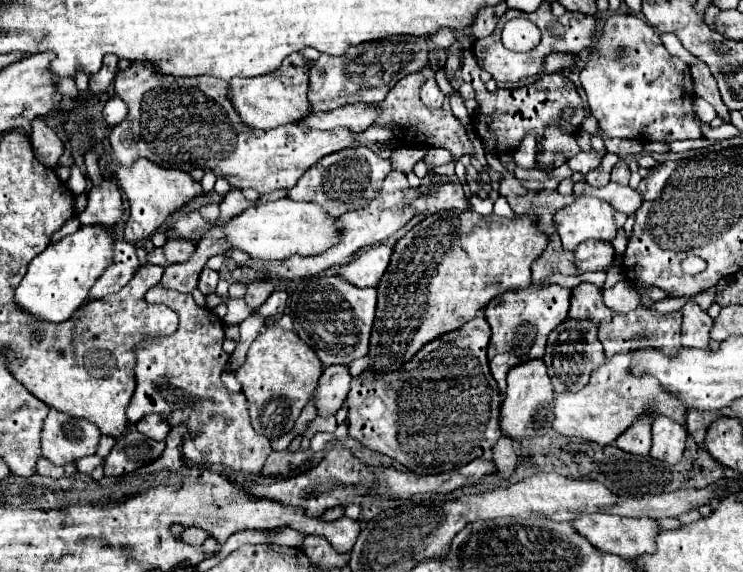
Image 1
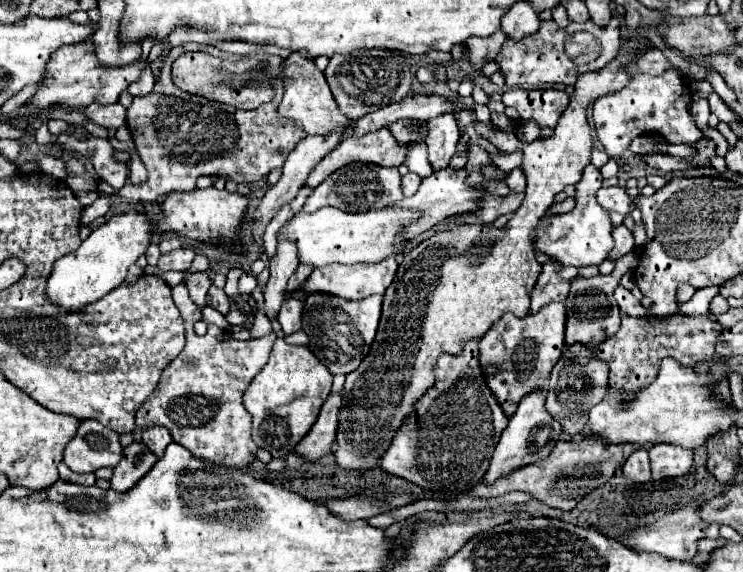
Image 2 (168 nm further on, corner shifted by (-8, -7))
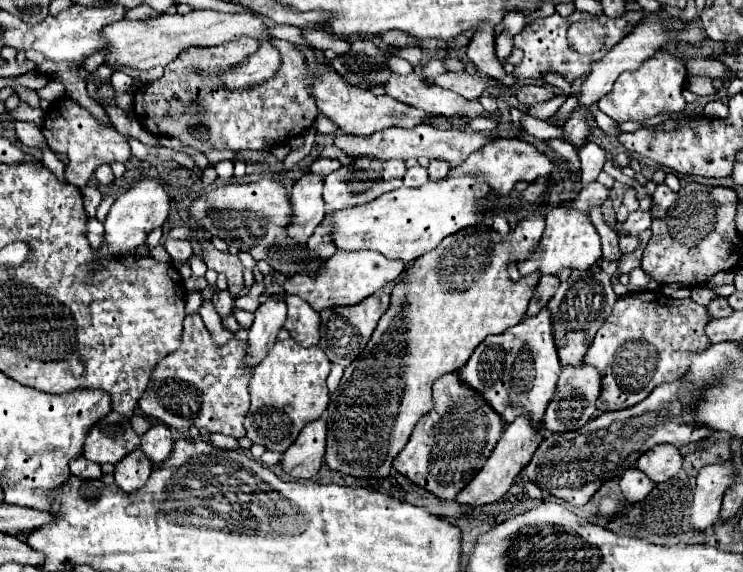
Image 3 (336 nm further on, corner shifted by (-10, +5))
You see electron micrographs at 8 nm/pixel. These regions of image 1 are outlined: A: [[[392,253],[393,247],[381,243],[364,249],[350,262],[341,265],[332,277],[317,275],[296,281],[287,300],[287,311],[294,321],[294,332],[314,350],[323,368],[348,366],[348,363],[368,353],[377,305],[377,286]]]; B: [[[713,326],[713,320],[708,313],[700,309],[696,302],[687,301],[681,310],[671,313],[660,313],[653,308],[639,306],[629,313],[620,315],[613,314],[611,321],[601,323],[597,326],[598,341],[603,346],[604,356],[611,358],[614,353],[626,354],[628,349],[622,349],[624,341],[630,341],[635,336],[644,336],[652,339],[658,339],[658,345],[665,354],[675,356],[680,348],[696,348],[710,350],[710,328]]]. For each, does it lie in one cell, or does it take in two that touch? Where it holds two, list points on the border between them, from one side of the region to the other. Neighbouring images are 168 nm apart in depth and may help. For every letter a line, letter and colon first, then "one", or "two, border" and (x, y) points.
A: two, border (336, 275), (358, 287), (376, 288)
B: two, border (681, 310), (680, 329), (681, 347)

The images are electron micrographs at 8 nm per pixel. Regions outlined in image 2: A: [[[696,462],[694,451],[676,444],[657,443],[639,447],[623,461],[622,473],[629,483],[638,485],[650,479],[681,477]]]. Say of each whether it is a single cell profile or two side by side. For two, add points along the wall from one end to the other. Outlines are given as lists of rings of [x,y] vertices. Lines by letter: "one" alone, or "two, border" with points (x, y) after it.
A: two, border (649, 447), (647, 452), (651, 478)

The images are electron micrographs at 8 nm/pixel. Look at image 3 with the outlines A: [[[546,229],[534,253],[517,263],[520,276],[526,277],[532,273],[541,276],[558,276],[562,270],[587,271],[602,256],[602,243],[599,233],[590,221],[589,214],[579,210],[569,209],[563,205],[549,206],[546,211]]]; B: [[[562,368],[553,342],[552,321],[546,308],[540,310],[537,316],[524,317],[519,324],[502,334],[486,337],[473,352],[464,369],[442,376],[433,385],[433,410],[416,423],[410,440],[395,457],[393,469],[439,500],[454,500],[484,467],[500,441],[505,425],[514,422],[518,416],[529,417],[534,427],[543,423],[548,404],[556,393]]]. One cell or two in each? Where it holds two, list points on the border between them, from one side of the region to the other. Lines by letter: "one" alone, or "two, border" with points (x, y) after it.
A: one
B: two, border (459, 372), (459, 381), (475, 391), (493, 409), (504, 425)

